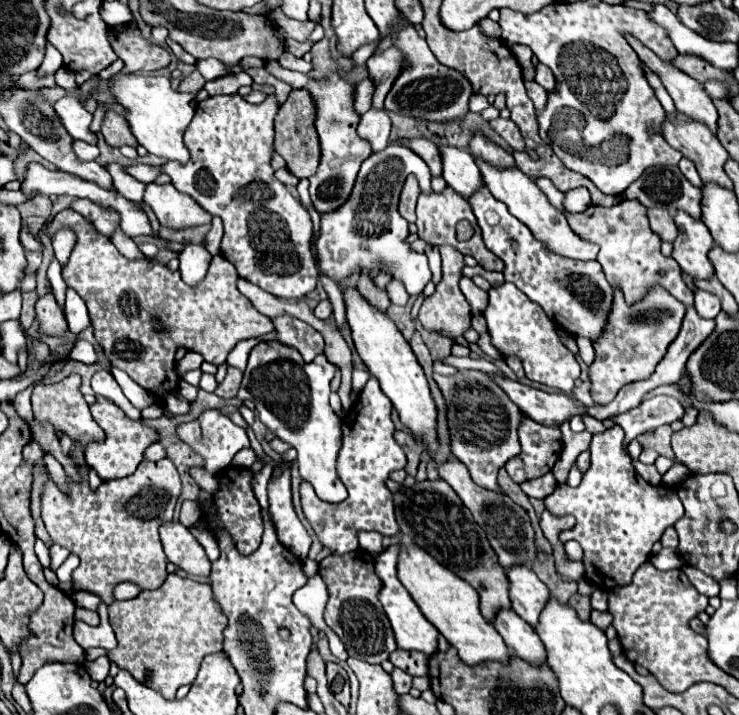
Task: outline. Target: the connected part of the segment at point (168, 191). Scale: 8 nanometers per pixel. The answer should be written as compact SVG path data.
M147 184L143 202L155 212L161 226L171 230L183 230L211 222L209 212L205 212L191 196L179 194L171 184Z

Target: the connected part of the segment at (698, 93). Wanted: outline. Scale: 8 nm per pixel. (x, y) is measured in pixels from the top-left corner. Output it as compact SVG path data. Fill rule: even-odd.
M627 36L627 40L631 42L633 50L639 52L639 58L645 62L645 66L651 68L661 78L661 82L667 88L669 96L673 98L677 110L695 122L707 124L707 128L713 134L717 134L717 118L719 118L717 108L713 106L711 98L705 94L703 86L699 82L695 82L693 78L685 76L683 72L679 72L677 68L673 68L671 64L663 62L649 48L643 48L643 44L639 40L635 40L631 36Z

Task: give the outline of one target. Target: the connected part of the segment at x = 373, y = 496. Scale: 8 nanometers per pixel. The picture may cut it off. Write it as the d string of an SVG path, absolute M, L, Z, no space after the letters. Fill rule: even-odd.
M369 378L363 392L355 400L355 406L351 412L343 418L343 446L337 456L337 476L345 484L349 496L339 502L323 502L317 498L315 490L307 480L301 480L299 492L301 492L301 506L307 522L313 526L319 542L331 550L333 554L347 554L355 552L359 548L357 534L361 530L375 530L383 536L395 536L399 532L397 520L395 520L395 504L393 494L385 486L391 472L405 468L407 458L401 450L401 446L393 440L395 426L391 422L391 400L381 392L379 382L375 378Z

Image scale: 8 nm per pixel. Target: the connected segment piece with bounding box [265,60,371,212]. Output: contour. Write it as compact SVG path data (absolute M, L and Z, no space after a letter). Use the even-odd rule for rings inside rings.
M277 60L265 62L265 70L269 74L273 74L277 80L283 80L293 88L307 88L311 92L311 96L315 96L315 106L317 106L315 128L319 132L323 152L321 152L321 164L319 164L315 176L309 178L309 182L311 182L309 192L311 192L311 200L313 200L313 206L317 208L317 212L331 212L337 206L341 206L343 200L347 200L361 162L371 154L371 146L365 140L361 140L355 132L355 126L359 124L359 116L353 112L353 102L351 102L353 86L347 84L337 74L331 74L327 80L309 80L307 74L287 70L287 68L279 66Z

